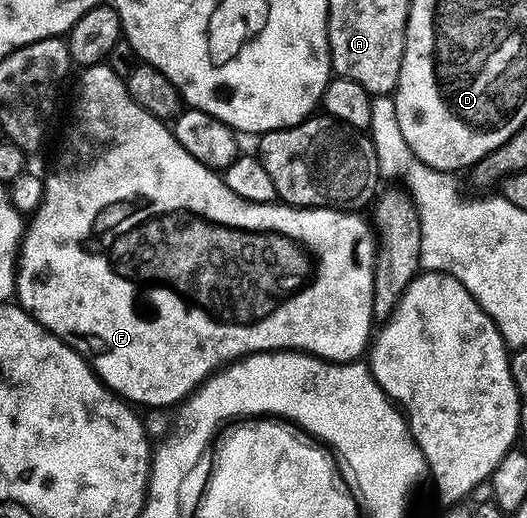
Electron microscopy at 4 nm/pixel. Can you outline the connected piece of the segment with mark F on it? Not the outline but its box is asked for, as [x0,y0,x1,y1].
[16,64,376,406]

